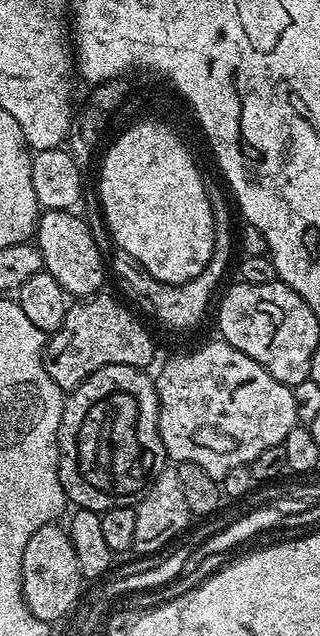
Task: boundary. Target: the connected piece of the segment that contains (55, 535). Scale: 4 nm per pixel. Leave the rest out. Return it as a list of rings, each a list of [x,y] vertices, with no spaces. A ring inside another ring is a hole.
[[[58,522],[41,525],[41,529],[29,537],[29,545],[25,545],[25,557],[21,557],[27,600],[31,603],[32,611],[40,616],[62,615],[71,605],[71,600],[80,602],[85,586],[81,565],[77,565],[77,549],[73,549],[68,528],[59,526]]]

